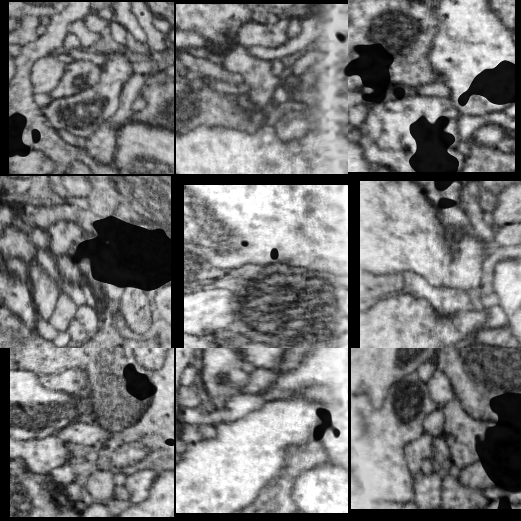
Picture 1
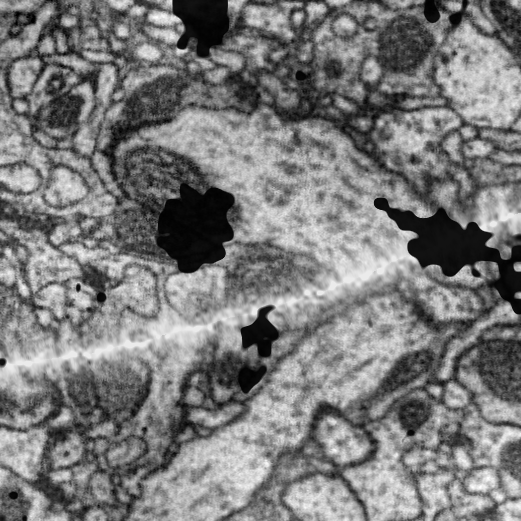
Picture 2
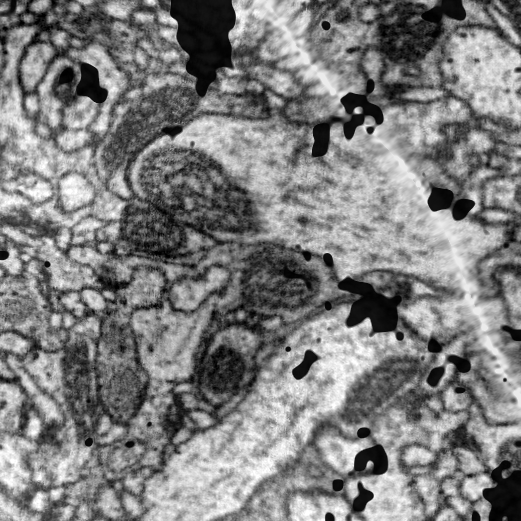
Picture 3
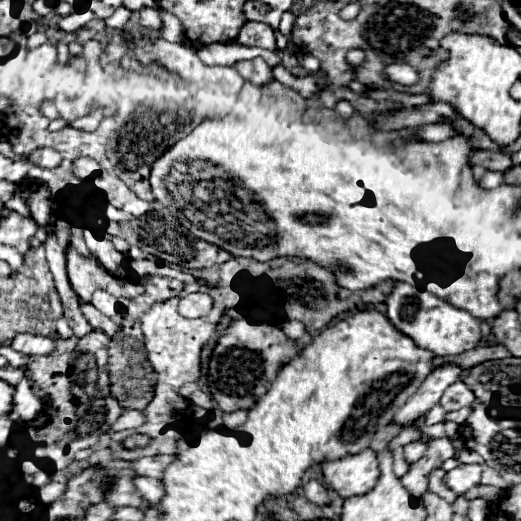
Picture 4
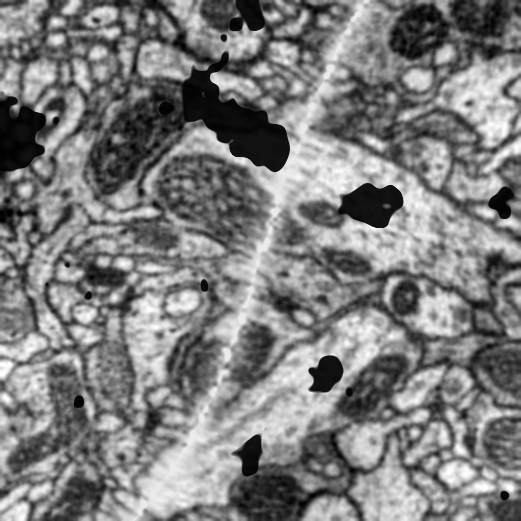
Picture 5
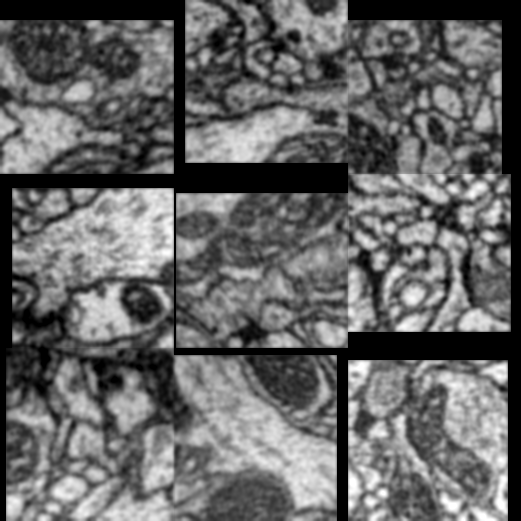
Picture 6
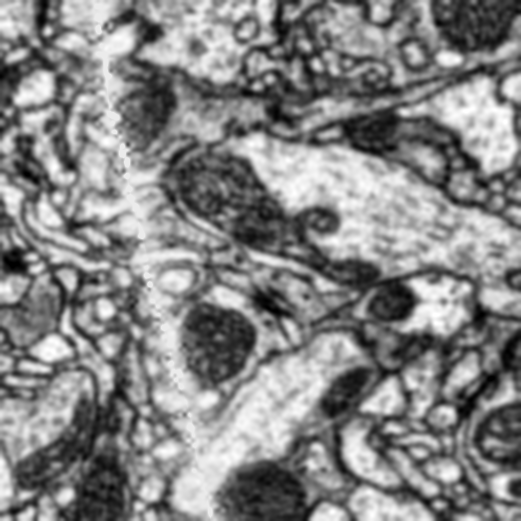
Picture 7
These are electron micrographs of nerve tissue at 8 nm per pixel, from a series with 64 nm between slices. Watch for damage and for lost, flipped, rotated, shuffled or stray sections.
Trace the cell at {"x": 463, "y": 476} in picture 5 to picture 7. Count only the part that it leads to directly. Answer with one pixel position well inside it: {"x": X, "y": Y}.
{"x": 444, "y": 469}

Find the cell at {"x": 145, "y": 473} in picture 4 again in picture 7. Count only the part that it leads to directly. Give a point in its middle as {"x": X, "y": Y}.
{"x": 150, "y": 491}

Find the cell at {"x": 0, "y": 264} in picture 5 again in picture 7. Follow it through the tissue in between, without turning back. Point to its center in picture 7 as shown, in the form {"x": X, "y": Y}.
{"x": 19, "y": 244}

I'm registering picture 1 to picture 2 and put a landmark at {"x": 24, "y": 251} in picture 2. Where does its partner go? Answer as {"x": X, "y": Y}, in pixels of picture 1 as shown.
{"x": 34, "y": 253}

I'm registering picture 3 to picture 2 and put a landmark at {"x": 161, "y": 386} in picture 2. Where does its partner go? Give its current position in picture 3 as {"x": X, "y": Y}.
{"x": 160, "y": 391}

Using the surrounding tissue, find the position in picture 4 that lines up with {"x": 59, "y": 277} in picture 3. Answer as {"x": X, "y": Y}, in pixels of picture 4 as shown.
{"x": 70, "y": 272}

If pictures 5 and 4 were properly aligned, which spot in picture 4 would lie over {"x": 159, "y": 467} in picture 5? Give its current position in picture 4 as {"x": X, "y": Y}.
{"x": 191, "y": 457}

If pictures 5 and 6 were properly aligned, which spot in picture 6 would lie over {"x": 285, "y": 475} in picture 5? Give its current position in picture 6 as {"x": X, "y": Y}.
{"x": 230, "y": 489}

